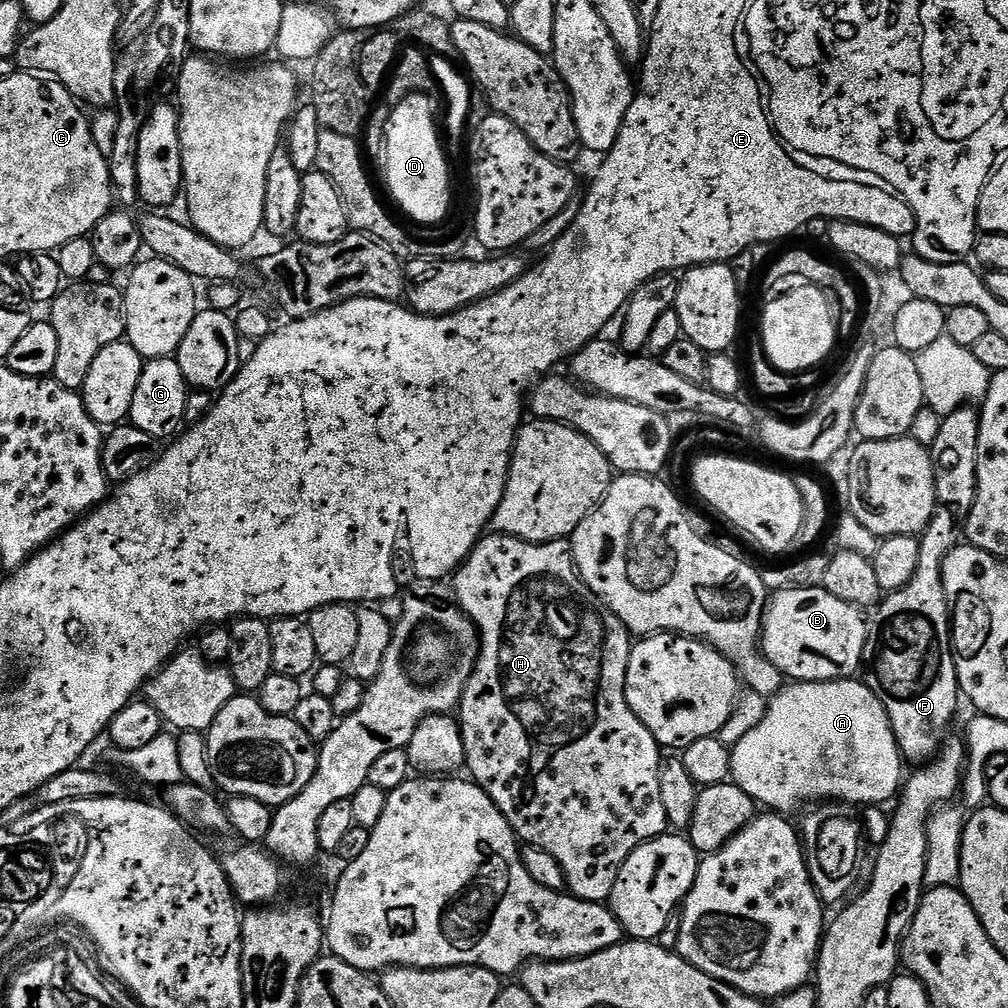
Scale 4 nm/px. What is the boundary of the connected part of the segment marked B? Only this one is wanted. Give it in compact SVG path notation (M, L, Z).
M822 586L819 588L799 588L798 590L778 590L767 597L762 625L762 651L766 659L789 681L806 684L821 684L827 680L847 680L861 671L864 651L868 641L869 621L864 621L865 613L842 598L834 598Z

